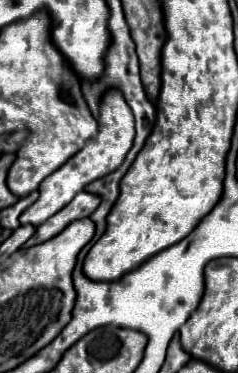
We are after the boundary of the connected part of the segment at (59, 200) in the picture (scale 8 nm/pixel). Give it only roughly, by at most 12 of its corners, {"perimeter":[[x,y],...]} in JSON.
{"perimeter":[[121,92],[101,102],[99,132],[45,178],[21,224],[39,226],[117,170],[135,124]]}

